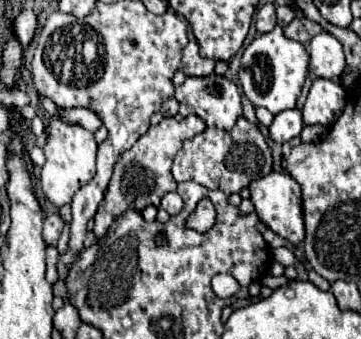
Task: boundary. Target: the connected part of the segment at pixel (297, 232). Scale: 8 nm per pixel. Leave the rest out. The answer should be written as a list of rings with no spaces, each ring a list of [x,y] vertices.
[[[273,170],[265,178],[253,180],[249,184],[249,192],[251,192],[251,202],[255,206],[255,214],[259,216],[259,220],[269,230],[279,234],[287,242],[291,242],[293,246],[299,246],[303,242],[303,238],[305,238],[303,206],[301,206],[301,186],[299,186],[299,182],[293,176],[289,176],[287,172],[275,172]]]

